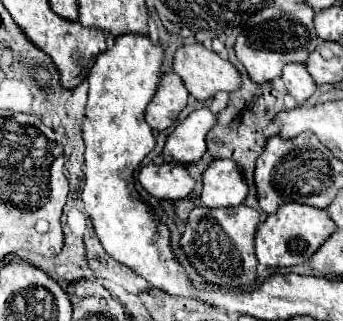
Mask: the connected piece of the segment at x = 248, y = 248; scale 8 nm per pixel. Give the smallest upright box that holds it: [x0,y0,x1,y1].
[180,204,260,288]

